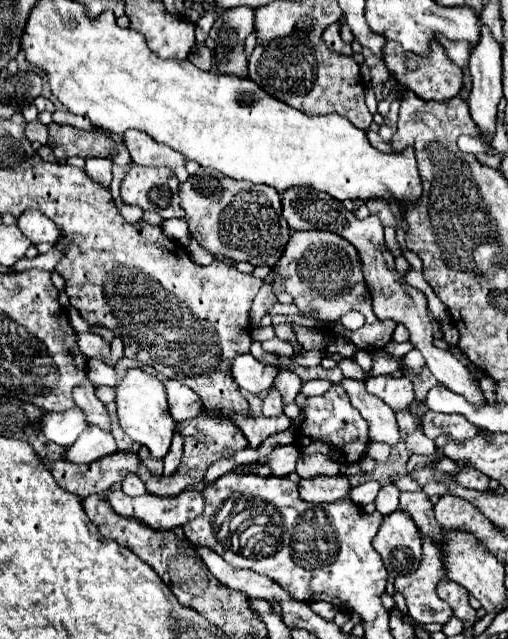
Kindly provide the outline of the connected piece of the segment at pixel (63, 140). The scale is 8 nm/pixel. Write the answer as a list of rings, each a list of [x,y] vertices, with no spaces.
[[[49,124],[49,140],[47,144],[53,148],[53,154],[57,158],[91,158],[91,156],[105,156],[115,158],[115,142],[101,134],[101,132],[87,132],[87,130],[75,130],[63,124]]]

